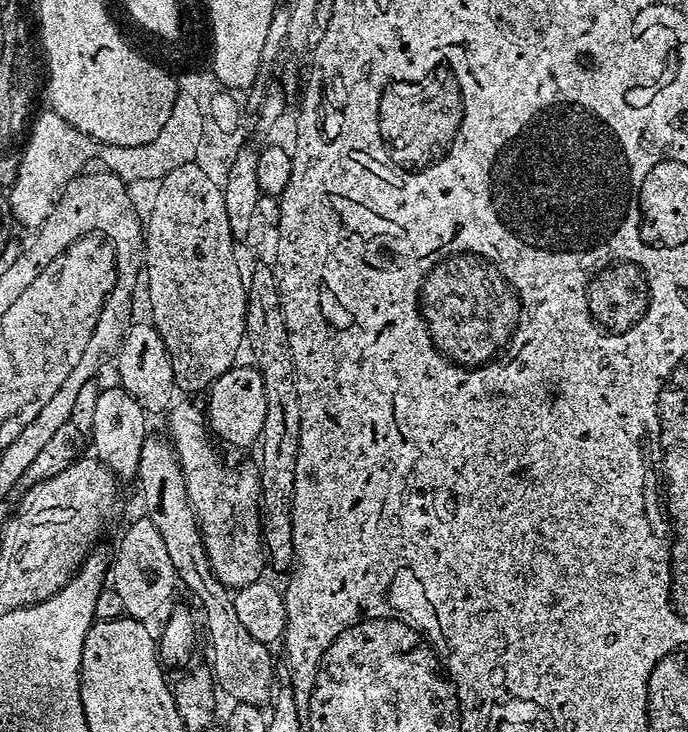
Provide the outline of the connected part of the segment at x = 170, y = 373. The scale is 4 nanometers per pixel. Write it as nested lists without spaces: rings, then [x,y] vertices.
[[[133,322],[128,325],[127,334],[114,353],[114,365],[120,375],[119,387],[124,388],[126,394],[130,394],[134,402],[138,402],[138,406],[142,406],[145,414],[164,414],[171,409],[174,403],[172,395],[177,395],[178,392],[174,369],[171,366],[170,354],[166,350],[166,343],[151,322]]]

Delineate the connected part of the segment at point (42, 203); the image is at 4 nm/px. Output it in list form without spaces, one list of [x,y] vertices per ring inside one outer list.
[[[44,110],[35,120],[36,117],[31,121],[27,133],[28,145],[25,146],[24,153],[19,153],[18,156],[18,178],[7,189],[6,197],[13,221],[24,228],[39,230],[52,213],[52,207],[56,205],[65,186],[85,167],[83,164],[88,160],[90,140],[83,134],[73,135],[74,129],[51,110]]]

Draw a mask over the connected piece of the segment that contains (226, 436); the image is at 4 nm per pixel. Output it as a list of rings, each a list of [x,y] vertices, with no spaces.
[[[237,363],[211,384],[206,397],[206,419],[217,441],[225,440],[236,448],[248,448],[251,444],[253,447],[259,441],[262,422],[266,422],[266,389],[262,386],[262,374],[255,366]]]

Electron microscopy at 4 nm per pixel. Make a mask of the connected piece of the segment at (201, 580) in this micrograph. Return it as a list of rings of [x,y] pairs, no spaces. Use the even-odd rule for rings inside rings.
[[[149,434],[142,442],[142,454],[138,458],[138,470],[134,477],[135,483],[140,483],[140,492],[144,495],[144,508],[146,519],[154,522],[158,526],[158,534],[162,534],[162,542],[166,542],[166,551],[170,554],[170,562],[174,562],[176,579],[181,585],[184,584],[200,599],[200,604],[204,607],[204,620],[202,622],[208,626],[208,640],[212,643],[212,661],[210,667],[214,673],[214,679],[219,691],[228,696],[233,696],[233,701],[242,704],[254,704],[264,706],[273,699],[274,687],[272,688],[272,656],[269,645],[258,642],[258,638],[253,638],[238,618],[238,613],[234,610],[232,601],[233,593],[228,585],[224,584],[212,573],[212,567],[208,561],[208,555],[204,549],[204,538],[200,534],[200,525],[196,522],[196,511],[192,508],[192,503],[188,500],[188,483],[184,477],[184,471],[180,465],[180,459],[176,453],[176,447],[172,444],[167,435],[155,436]]]

